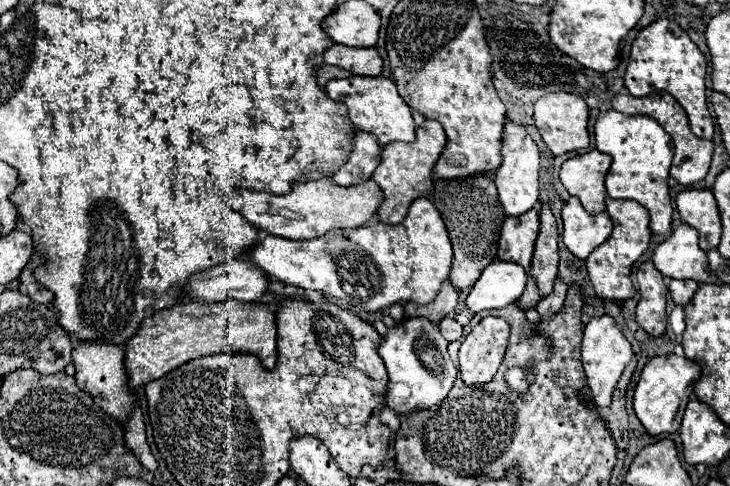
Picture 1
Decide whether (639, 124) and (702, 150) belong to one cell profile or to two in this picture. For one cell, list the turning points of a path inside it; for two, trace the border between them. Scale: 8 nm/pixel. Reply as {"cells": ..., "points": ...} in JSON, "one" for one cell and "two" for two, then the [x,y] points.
{"cells":"two","points":[[616,110],[624,113],[624,115],[647,115],[658,121],[673,141],[674,158],[672,167],[670,167]]}

